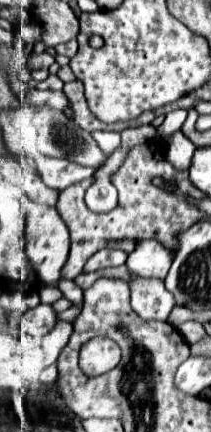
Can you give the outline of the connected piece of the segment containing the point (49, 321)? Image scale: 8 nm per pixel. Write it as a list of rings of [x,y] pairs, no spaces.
[[[41,303],[23,315],[23,331],[27,331],[33,337],[47,335],[55,327],[55,323],[57,323],[57,313],[51,305]]]

